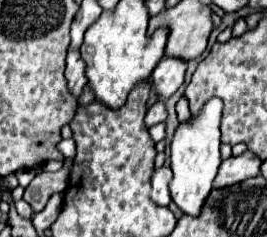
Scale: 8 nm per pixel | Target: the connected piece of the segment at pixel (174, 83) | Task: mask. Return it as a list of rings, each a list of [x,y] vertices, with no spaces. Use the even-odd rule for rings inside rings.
[[[167,56],[155,66],[151,78],[161,100],[167,100],[183,84],[185,70],[187,64],[181,58],[167,58]]]

